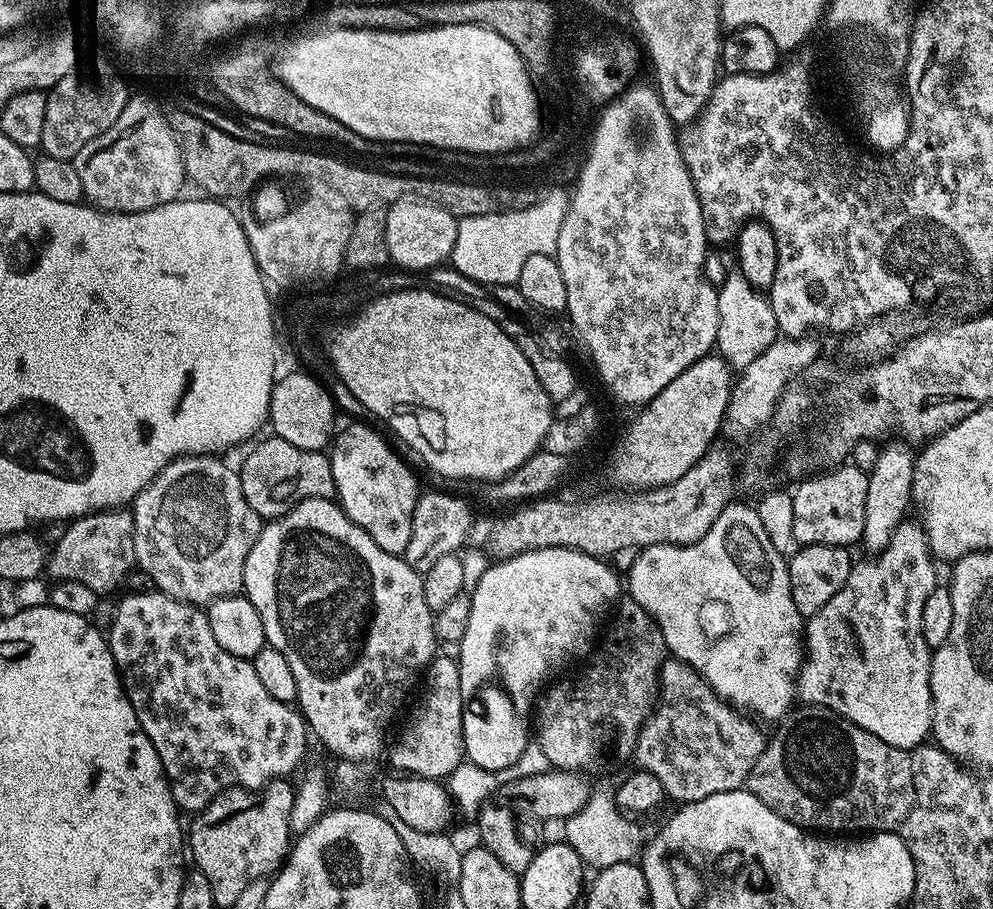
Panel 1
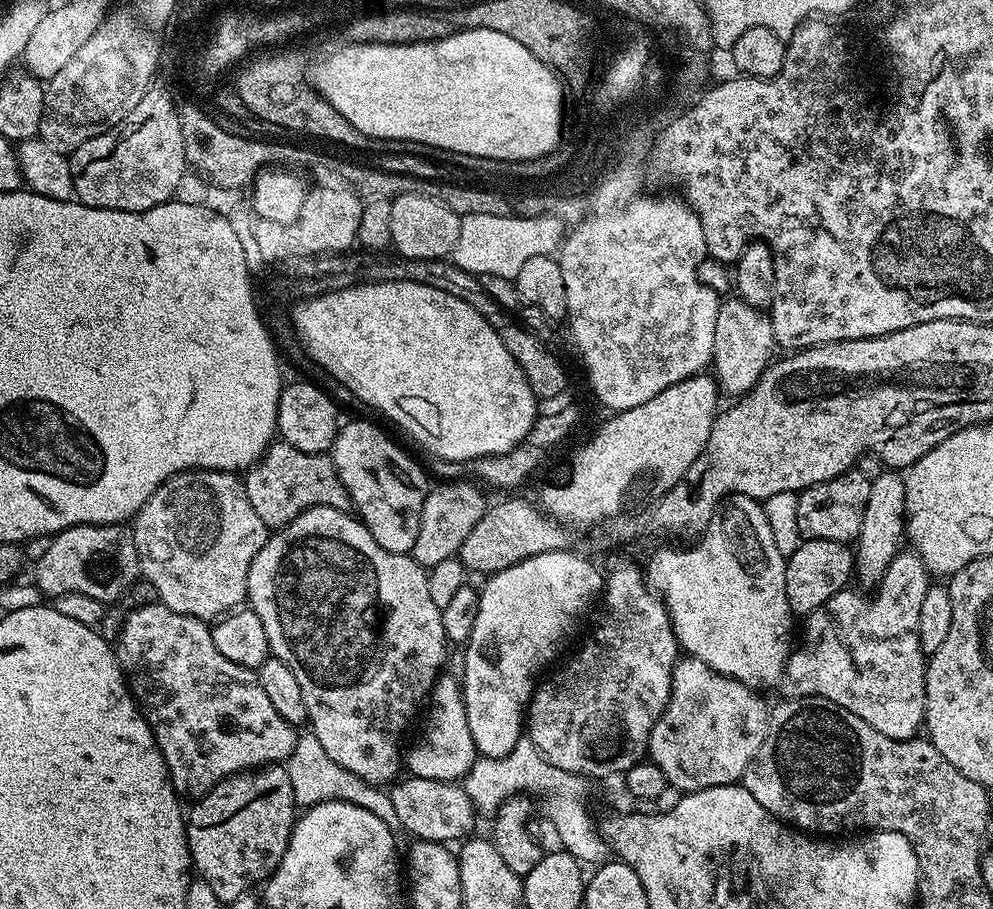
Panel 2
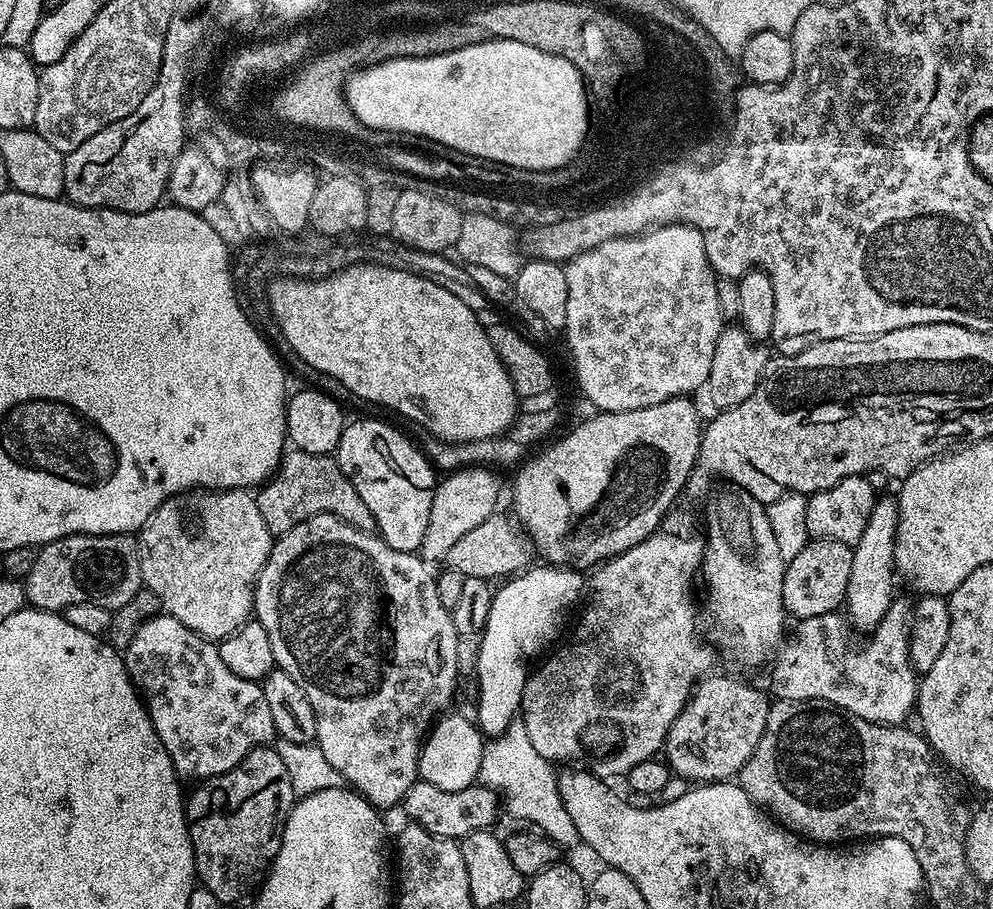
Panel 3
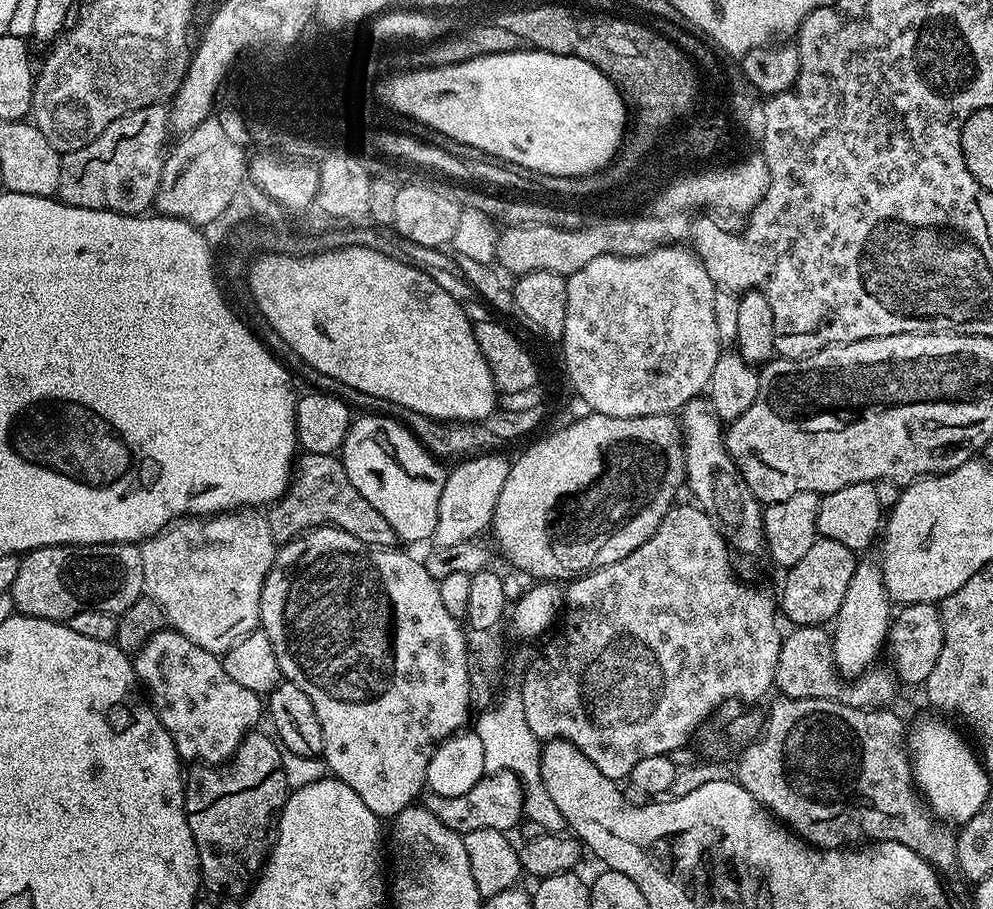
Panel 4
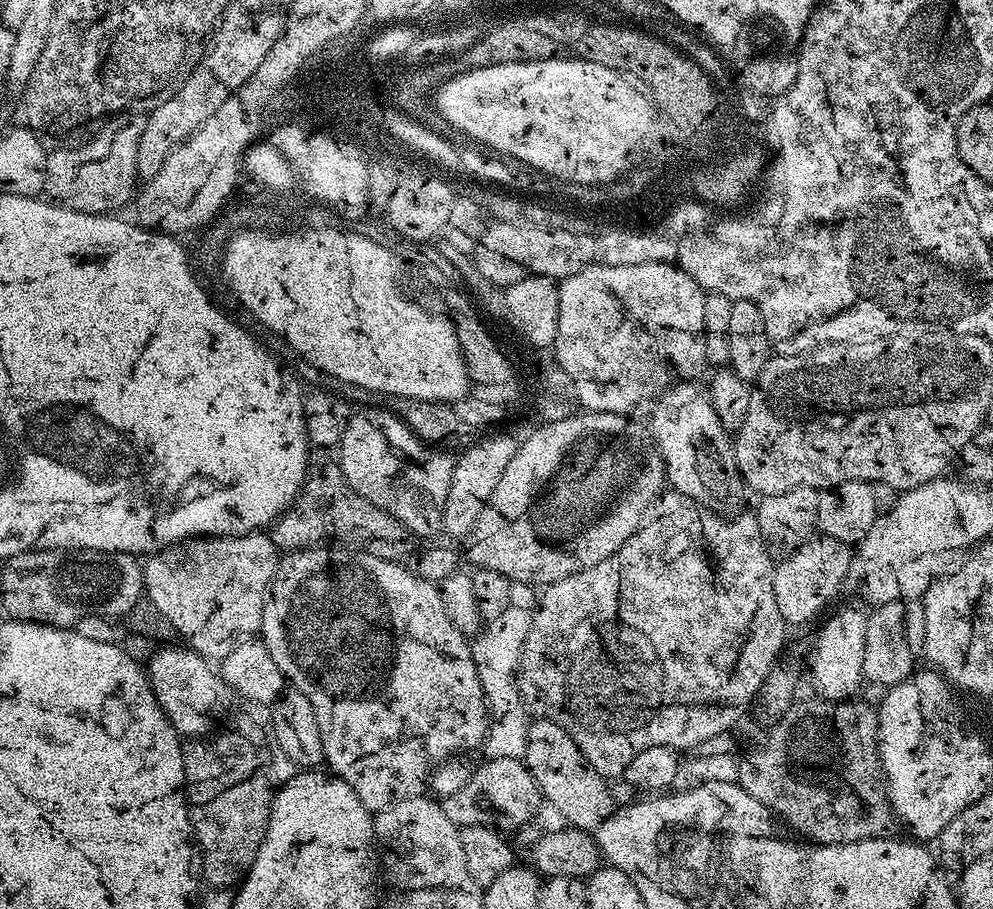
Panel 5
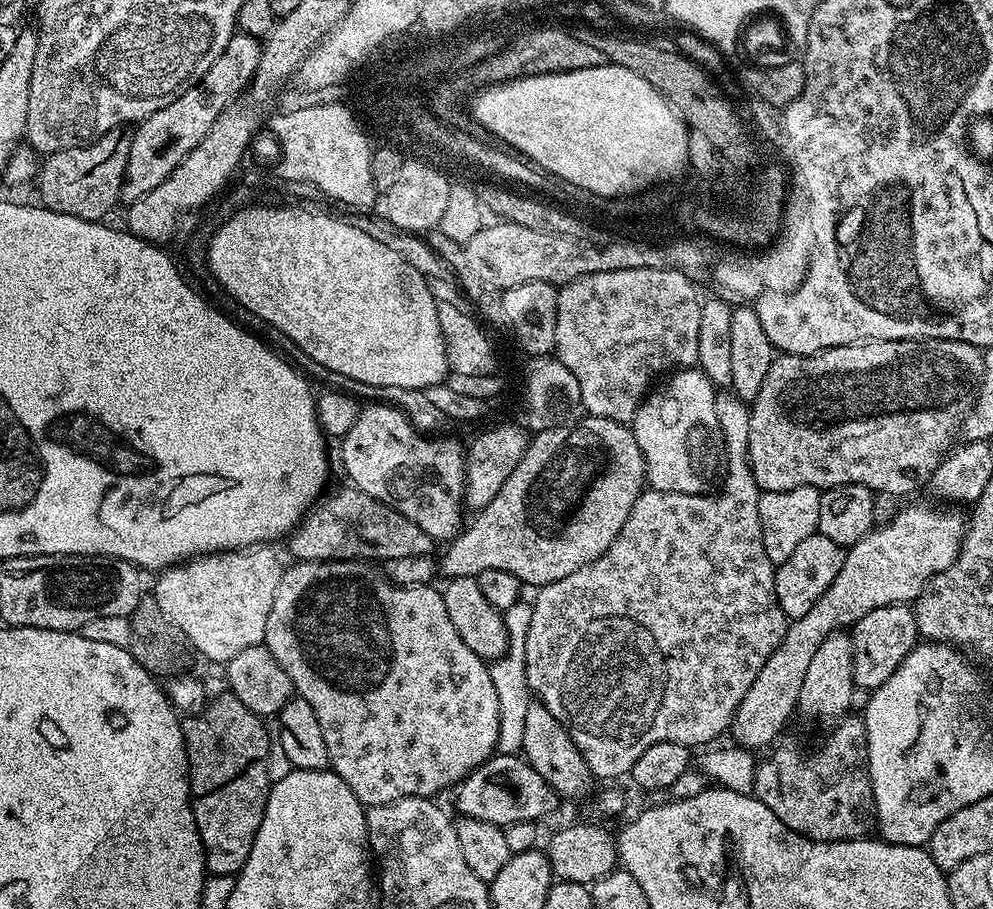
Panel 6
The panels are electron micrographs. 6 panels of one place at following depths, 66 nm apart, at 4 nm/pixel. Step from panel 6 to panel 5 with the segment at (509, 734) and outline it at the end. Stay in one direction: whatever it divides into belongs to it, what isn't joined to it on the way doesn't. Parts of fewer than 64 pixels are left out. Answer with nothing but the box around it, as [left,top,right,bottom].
[470,606,532,759]

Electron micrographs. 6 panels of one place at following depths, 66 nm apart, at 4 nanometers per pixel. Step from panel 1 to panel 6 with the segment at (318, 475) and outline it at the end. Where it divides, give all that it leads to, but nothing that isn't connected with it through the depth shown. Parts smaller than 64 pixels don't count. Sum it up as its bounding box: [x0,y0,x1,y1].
[287,486,434,561]

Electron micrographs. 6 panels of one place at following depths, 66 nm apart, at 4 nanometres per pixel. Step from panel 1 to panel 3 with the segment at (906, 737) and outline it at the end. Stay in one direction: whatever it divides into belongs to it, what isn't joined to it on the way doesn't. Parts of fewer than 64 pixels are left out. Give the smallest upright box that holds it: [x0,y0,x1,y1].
[771,598,918,726]

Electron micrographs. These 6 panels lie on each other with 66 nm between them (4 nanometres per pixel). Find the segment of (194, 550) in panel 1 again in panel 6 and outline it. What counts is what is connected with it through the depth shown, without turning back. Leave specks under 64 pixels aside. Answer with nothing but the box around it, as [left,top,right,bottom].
[154,543,282,666]

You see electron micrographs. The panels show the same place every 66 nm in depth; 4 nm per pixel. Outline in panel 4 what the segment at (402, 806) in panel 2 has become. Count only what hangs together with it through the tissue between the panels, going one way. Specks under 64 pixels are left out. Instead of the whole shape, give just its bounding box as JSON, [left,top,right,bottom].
[426,772,524,834]

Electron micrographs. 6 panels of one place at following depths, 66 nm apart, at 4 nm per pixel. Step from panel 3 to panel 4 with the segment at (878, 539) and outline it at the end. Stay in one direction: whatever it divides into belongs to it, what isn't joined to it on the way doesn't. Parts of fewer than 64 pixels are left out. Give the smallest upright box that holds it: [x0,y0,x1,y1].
[830,559,894,677]

